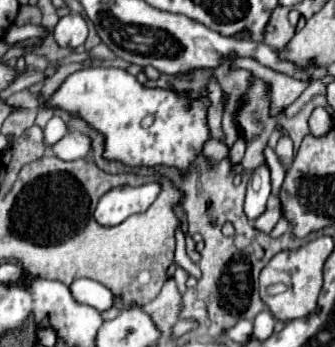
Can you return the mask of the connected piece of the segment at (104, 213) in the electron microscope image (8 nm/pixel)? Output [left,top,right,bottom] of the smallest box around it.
[95,183,159,225]

